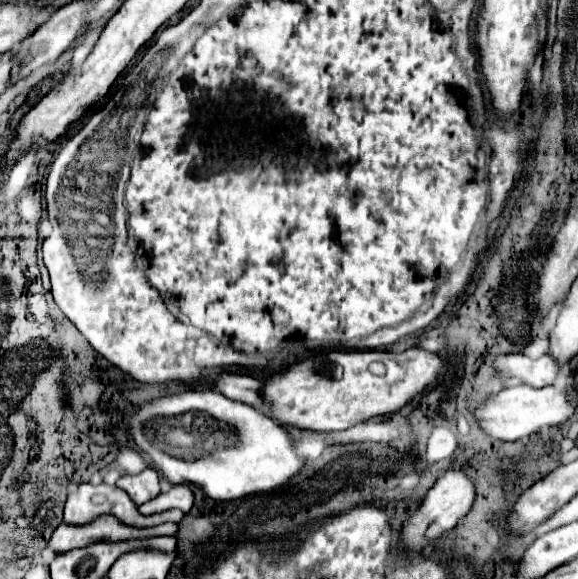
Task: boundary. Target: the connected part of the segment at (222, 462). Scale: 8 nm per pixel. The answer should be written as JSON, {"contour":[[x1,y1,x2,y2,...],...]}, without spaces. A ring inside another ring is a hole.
{"contour":[[220,373,216,377,214,385,220,393,212,391,212,389,184,391,184,393,160,397,154,401,146,401,144,405,140,405,128,423,128,431,134,439,134,443,154,461,154,465,164,473,164,477,170,483,176,483,176,485,178,483,194,483,212,499,222,499,222,501,240,499,240,497,246,497,246,495,258,493,258,491,272,491,276,487,286,485,290,481,290,477,302,469,304,461,300,455,294,453,294,447,292,447,294,441,286,433,286,429,282,425,274,423,266,413,258,411,258,407,262,407,262,397,260,397,262,381,254,379,250,375],[186,411,208,411,208,415,212,415,214,419,230,425,230,429,236,435,236,441,228,447,208,453,202,459,184,461,184,459,176,459,176,457,170,457,168,453,160,451,142,433,143,422,161,416,169,418,182,415]]}

